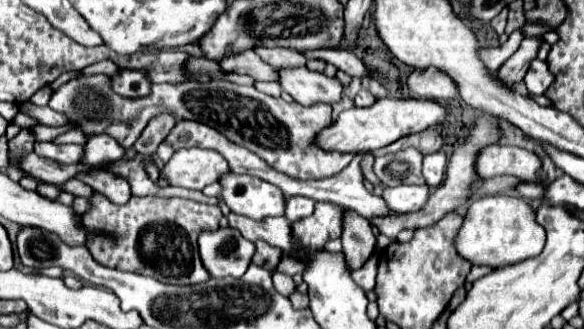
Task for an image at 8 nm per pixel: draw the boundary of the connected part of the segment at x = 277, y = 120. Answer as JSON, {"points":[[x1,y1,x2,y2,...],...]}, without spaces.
{"points":[[77,75,69,81,69,91,55,91,49,107,69,117,75,129,81,129,85,137,107,133,129,149,149,123,159,113,179,115,179,119,191,119,205,123,229,141,257,153,273,169,287,173,295,179,325,179,341,173,353,159,353,155,337,151,321,151,313,147,313,137,331,123,331,105,317,103,313,107,301,107,299,103,287,103,281,97,271,97,255,87,239,87,227,81,185,81,185,83,161,83,153,85,151,93,143,99,121,99,109,83,109,75]]}

